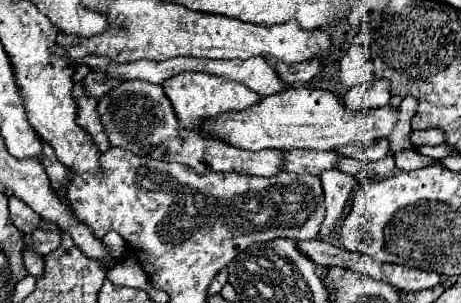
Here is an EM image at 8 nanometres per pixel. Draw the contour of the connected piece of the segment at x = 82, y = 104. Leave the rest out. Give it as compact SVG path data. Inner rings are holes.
M76 82L72 88L72 98L76 102L78 108L78 118L76 124L80 124L80 128L84 128L92 142L98 146L98 150L104 154L110 148L110 140L106 136L106 130L100 122L100 114L98 114L98 98L92 98L86 94L82 82Z

